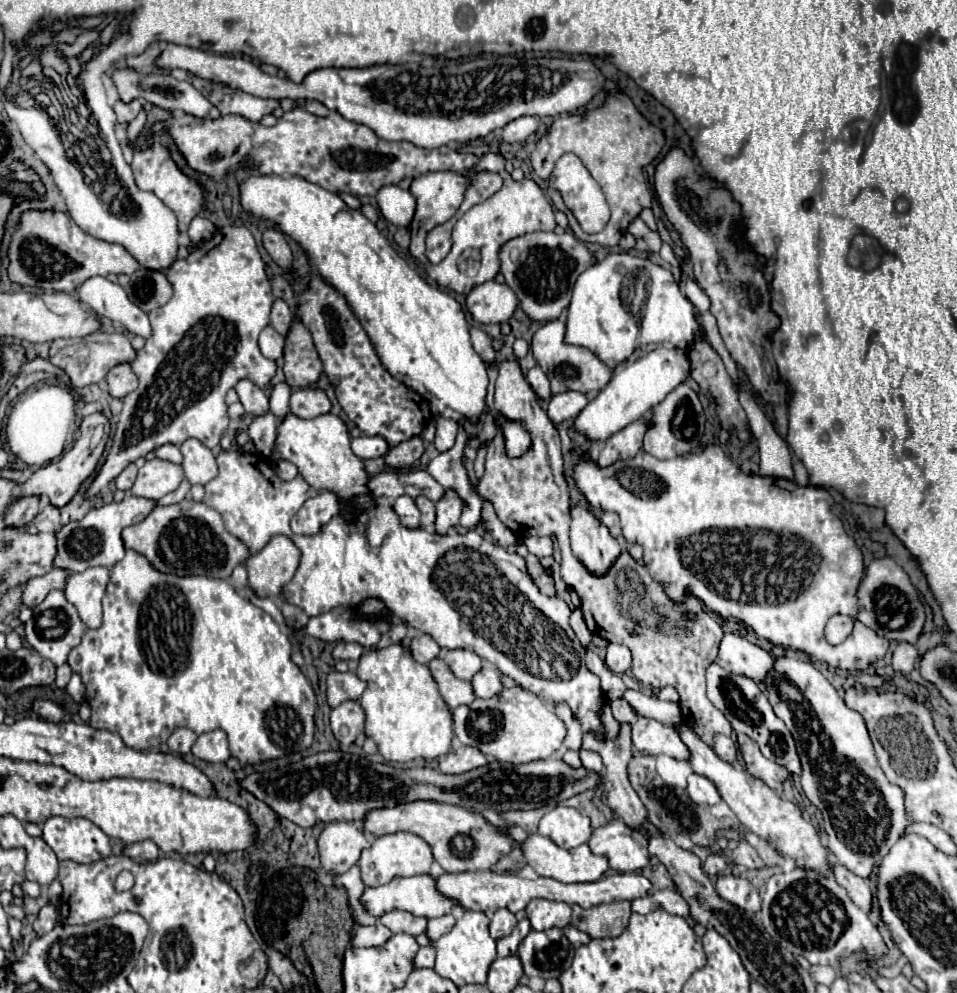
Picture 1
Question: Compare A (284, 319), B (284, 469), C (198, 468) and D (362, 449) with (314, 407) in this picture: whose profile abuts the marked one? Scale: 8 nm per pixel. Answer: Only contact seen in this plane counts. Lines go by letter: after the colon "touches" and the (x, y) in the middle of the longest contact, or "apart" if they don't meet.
A: apart
B: apart
C: apart
D: apart

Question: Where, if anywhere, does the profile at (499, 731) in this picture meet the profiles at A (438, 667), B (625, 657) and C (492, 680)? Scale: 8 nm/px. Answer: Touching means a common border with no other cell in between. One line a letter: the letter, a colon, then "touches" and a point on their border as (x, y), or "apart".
A: touches (464, 704)
B: apart
C: touches (489, 697)

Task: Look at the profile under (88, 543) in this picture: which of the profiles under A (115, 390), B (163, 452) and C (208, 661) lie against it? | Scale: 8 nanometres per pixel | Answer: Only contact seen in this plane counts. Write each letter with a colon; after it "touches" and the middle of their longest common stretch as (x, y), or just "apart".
A: apart
B: apart
C: touches (119, 560)

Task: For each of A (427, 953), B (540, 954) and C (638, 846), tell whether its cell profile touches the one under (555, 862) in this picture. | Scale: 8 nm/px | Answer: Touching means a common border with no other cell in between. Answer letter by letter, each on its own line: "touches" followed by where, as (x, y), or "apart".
A: apart
B: apart
C: touches (599, 855)

